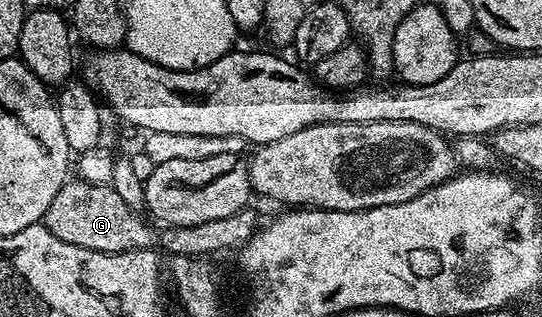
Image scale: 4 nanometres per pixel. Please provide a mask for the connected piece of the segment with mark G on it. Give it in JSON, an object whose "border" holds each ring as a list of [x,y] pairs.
{"border":[[[75,177],[53,197],[53,205],[49,205],[41,222],[53,237],[61,237],[61,241],[69,241],[69,245],[81,245],[81,249],[101,253],[125,253],[145,251],[152,246],[155,239],[152,224],[143,218],[140,212],[129,209],[110,185],[89,185],[84,179]]]}

